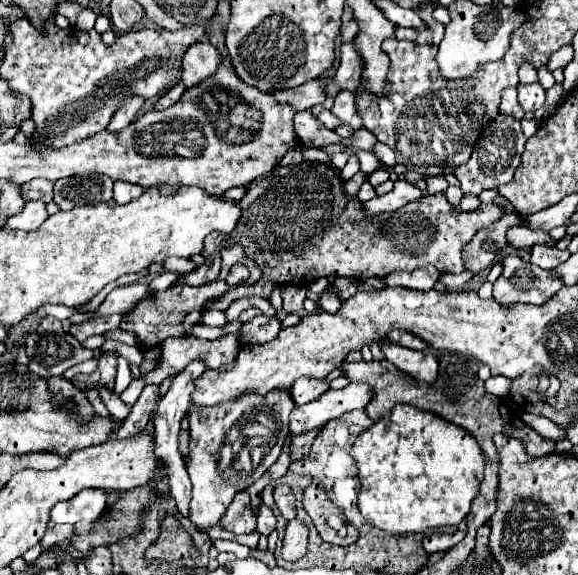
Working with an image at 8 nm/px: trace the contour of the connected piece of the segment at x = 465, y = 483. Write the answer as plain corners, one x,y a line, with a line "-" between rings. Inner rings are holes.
412,405
392,407
380,421
360,433
352,445
352,457
358,465
358,509
362,517
374,527
392,535
420,533
430,527
458,525
470,513
470,505
478,493
480,477
484,471
484,455
480,453
480,447
470,433
466,433
458,425
452,425
450,421
444,421
442,417
424,413

